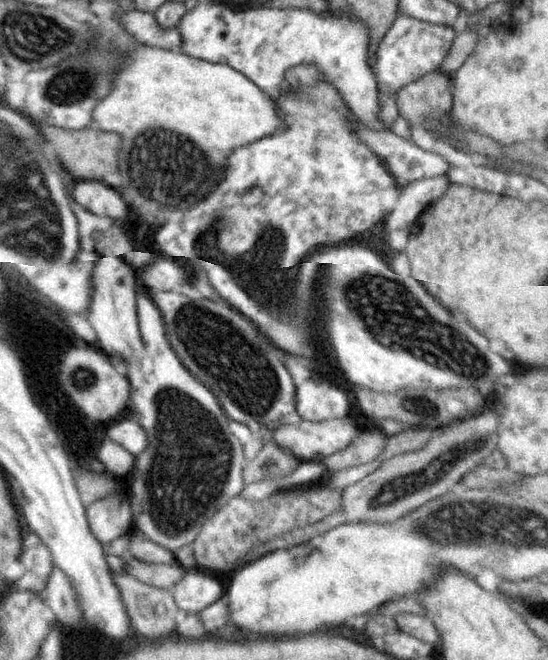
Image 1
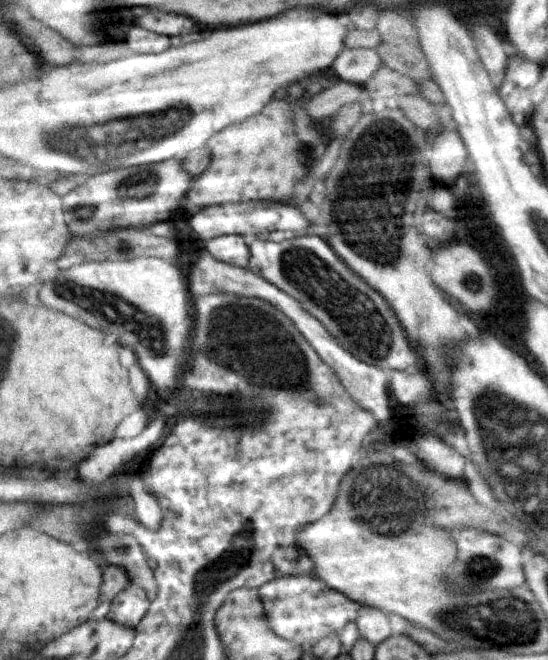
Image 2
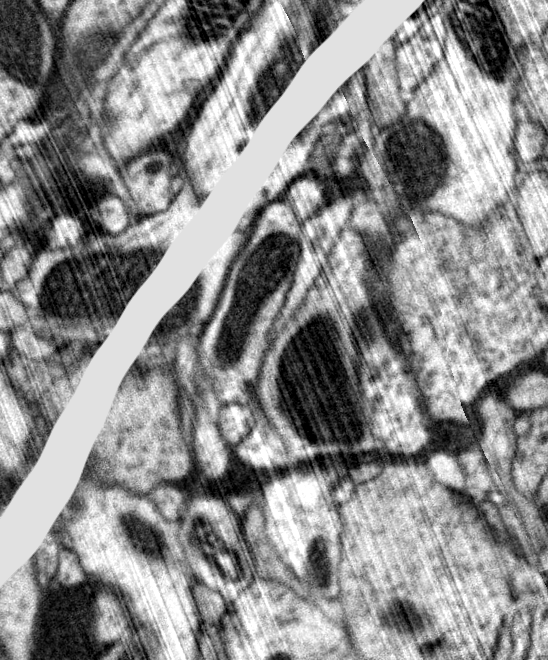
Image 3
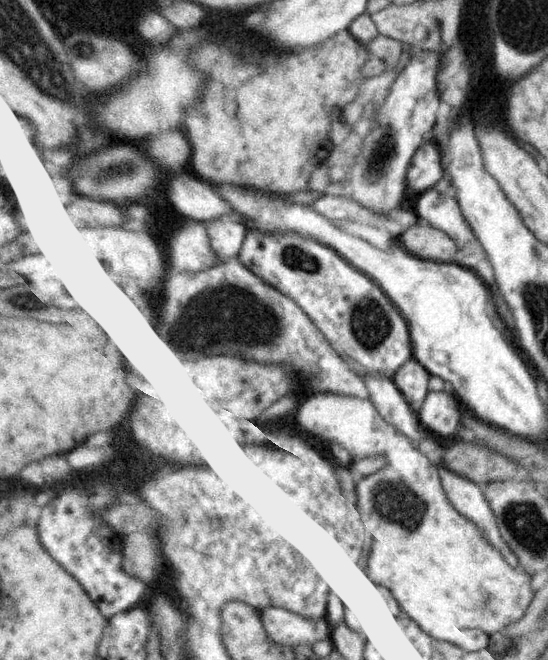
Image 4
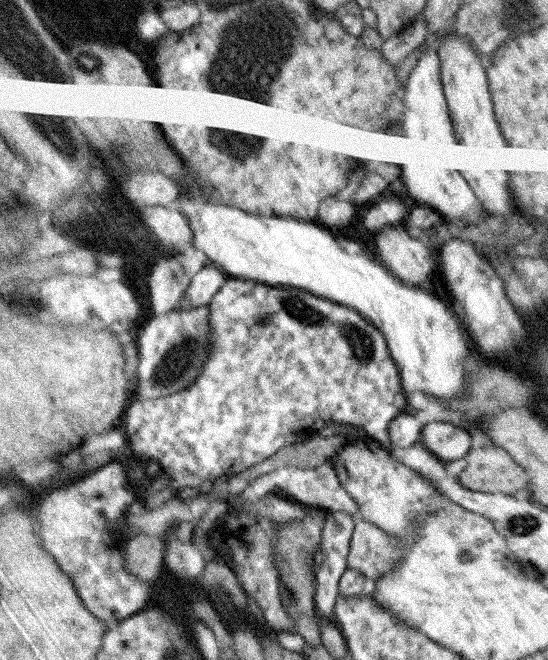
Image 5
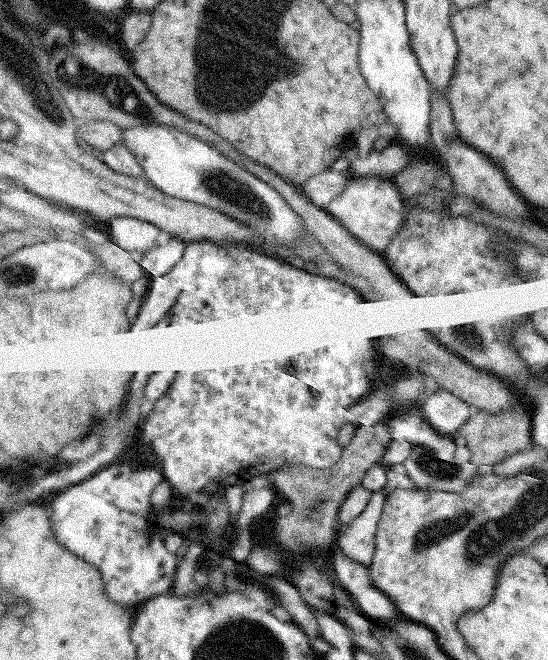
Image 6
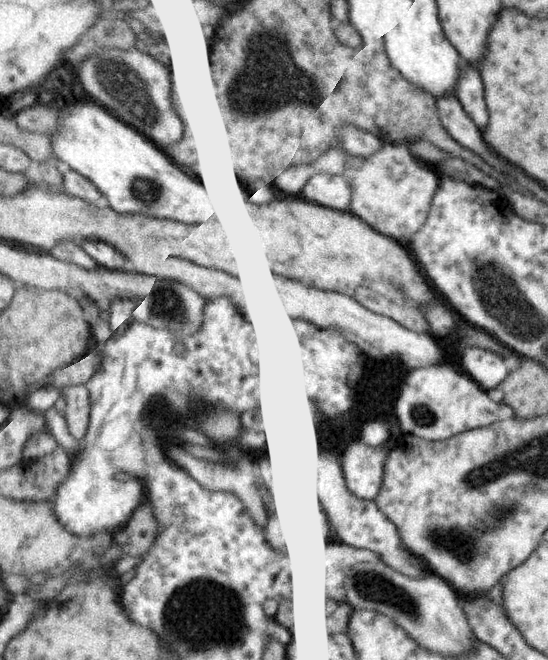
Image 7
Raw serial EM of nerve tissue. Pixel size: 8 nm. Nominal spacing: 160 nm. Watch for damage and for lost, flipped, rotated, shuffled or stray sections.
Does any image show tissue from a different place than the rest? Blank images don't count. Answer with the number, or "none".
none

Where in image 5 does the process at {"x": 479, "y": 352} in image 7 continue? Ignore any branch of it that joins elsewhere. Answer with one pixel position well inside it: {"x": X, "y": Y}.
{"x": 449, "y": 442}

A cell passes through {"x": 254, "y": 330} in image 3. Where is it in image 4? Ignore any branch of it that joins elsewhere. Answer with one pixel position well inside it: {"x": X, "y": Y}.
{"x": 347, "y": 307}

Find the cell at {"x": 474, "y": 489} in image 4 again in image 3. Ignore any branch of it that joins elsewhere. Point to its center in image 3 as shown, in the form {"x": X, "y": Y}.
{"x": 414, "y": 58}

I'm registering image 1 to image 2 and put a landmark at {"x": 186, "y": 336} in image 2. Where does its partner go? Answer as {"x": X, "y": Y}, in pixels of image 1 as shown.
{"x": 373, "y": 326}

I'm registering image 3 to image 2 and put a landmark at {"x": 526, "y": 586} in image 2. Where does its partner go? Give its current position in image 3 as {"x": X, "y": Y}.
{"x": 438, "y": 5}

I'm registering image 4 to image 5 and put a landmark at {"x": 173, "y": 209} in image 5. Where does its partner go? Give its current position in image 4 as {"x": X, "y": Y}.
{"x": 179, "y": 168}

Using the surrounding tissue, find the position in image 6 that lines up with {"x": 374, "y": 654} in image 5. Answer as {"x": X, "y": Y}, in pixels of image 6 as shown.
{"x": 390, "y": 659}

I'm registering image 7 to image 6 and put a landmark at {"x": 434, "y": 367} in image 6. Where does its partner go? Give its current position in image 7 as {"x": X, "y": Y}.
{"x": 470, "y": 339}

